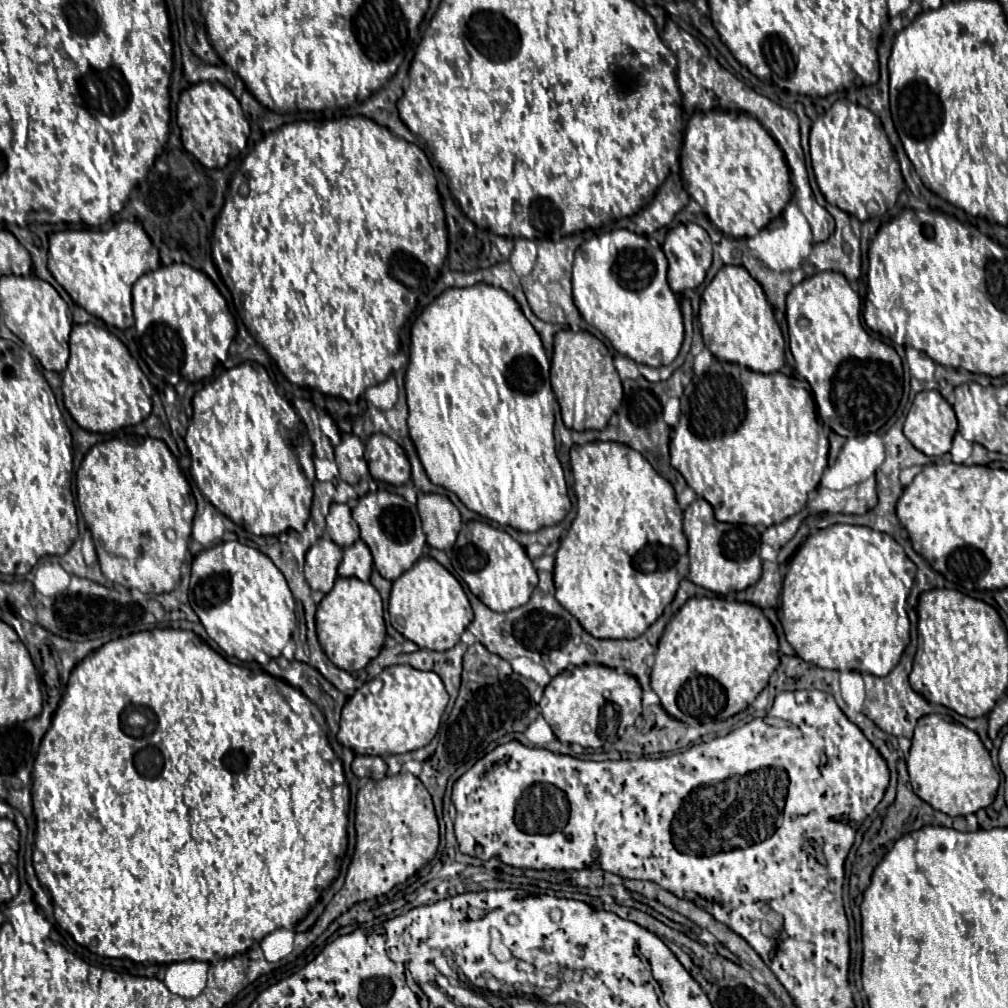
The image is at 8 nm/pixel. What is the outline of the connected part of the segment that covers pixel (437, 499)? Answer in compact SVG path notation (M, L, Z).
M418 494L420 520L424 518L426 542L432 548L448 550L454 546L460 532L460 512L442 494Z

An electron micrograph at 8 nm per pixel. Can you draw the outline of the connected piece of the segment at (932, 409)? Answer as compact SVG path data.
M922 390L916 394L904 422L904 436L912 442L914 448L918 448L928 456L942 456L950 450L956 430L958 430L958 422L956 422L954 410L938 390Z

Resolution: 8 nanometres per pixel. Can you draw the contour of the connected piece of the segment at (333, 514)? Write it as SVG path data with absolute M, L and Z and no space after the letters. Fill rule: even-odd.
M332 504L330 514L326 516L326 530L330 538L340 546L350 546L358 540L356 522L350 516L350 508L346 504Z

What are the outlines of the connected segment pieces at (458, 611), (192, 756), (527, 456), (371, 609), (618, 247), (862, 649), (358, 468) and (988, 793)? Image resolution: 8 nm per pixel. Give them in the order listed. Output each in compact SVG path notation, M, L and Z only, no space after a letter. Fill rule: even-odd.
M420 558L410 570L392 582L388 602L392 626L420 648L448 650L460 642L462 632L472 622L472 608L460 582L434 558Z
M154 628L150 632L130 634L128 638L112 640L86 656L70 674L66 692L42 738L32 770L32 802L36 814L34 870L38 880L42 880L40 884L52 896L57 924L94 954L148 964L182 960L212 962L216 960L216 954L228 958L246 952L254 942L260 942L266 934L278 928L292 930L320 898L320 892L334 882L340 872L338 862L348 846L350 791L344 774L346 770L351 771L355 754L344 746L336 752L335 737L322 720L325 720L323 714L302 694L302 690L268 672L252 672L226 662L218 652L204 644L200 636L188 630ZM182 802L188 808L186 812L182 810Z
M474 284L468 288L450 288L442 292L430 306L424 308L420 318L412 326L412 336L410 336L410 364L406 372L406 396L408 396L408 428L410 428L410 438L416 444L418 456L428 472L428 478L444 486L446 490L452 490L466 508L478 512L480 516L490 518L492 522L498 522L500 526L512 526L522 532L536 532L544 526L554 526L570 510L570 498L568 498L568 488L564 480L562 466L556 458L556 448L554 448L554 394L550 388L550 378L548 378L550 362L544 352L542 340L538 332L532 328L532 324L526 320L522 314L518 302L508 296L502 288L494 288L490 284Z
M338 576L334 588L322 598L316 610L318 642L330 662L346 672L352 672L362 670L370 660L374 660L386 638L382 612L382 598L370 582Z
M612 230L600 236L592 236L584 244L578 246L574 268L572 268L572 288L574 288L574 304L582 318L598 328L618 350L620 354L632 358L638 364L646 366L666 366L670 364L682 346L684 324L682 312L674 292L666 282L668 260L660 246L648 242L646 236L634 234L630 230Z
M834 524L806 538L792 556L780 596L780 622L796 654L820 668L886 676L910 641L906 611L916 566L888 534Z
M344 434L342 442L334 448L336 464L340 470L340 478L348 484L356 484L360 478L368 474L368 464L364 460L364 444L354 434Z
M928 714L918 720L906 766L912 790L932 808L948 816L966 816L990 806L1000 784L990 752L978 734L942 714Z

